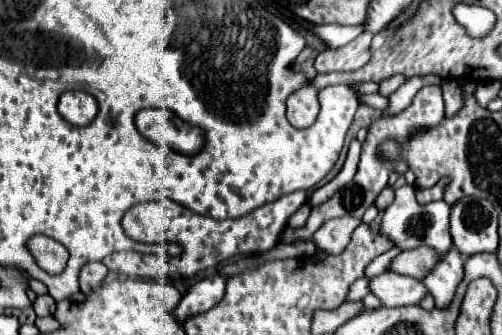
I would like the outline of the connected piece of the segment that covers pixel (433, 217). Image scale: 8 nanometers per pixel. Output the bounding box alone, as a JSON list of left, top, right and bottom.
[380,185,452,253]

